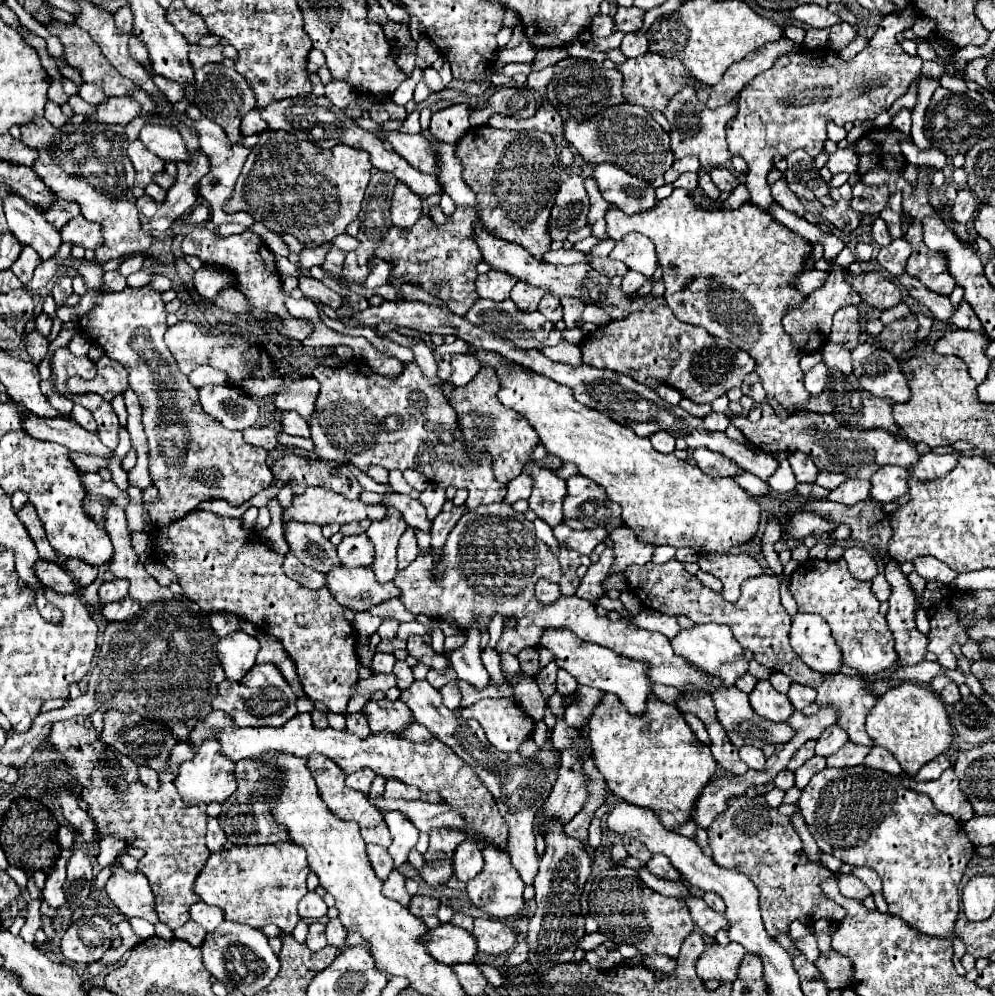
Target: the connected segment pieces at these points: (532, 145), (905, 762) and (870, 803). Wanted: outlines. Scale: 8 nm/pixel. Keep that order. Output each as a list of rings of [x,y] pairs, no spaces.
[[[477,126],[455,144],[455,154],[459,154],[463,162],[467,186],[471,186],[475,198],[479,198],[479,218],[483,226],[497,238],[515,242],[527,248],[537,260],[543,260],[543,254],[551,248],[547,222],[561,186],[561,162],[553,136],[539,130],[511,132]]]
[[[903,682],[877,700],[875,708],[867,716],[867,734],[877,746],[887,748],[909,776],[915,776],[921,766],[943,754],[953,740],[945,704],[931,688],[913,682]]]
[[[867,766],[825,768],[817,772],[803,790],[797,806],[823,854],[833,854],[851,866],[869,866],[881,876],[881,894],[889,904],[891,916],[901,918],[927,936],[951,940],[959,958],[966,953],[965,944],[955,938],[951,930],[959,912],[959,882],[967,868],[967,858],[971,860],[973,856],[973,844],[967,840],[967,834],[957,820],[939,812],[925,794],[903,788],[899,778]]]

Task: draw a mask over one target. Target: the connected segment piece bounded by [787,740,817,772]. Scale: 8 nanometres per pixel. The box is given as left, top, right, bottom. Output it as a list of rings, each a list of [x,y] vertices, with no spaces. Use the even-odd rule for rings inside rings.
[[[807,740],[807,742],[793,754],[793,758],[791,758],[789,764],[787,764],[787,770],[795,772],[801,764],[805,764],[805,762],[815,754],[815,744],[817,744],[817,740]]]

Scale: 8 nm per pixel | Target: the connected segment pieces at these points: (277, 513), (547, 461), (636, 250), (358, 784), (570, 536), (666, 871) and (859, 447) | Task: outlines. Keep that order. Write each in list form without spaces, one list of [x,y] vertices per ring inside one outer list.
[[[277,498],[272,499],[267,508],[271,513],[271,524],[260,533],[260,538],[267,546],[272,550],[275,550],[278,554],[286,555],[289,552],[288,544],[283,537],[283,528],[281,521],[281,514],[283,508],[280,506]]]
[[[547,454],[541,462],[535,462],[537,466],[541,466],[541,468],[547,468],[547,470],[551,470],[553,474],[557,474],[557,470],[563,466],[563,460],[561,458],[557,458],[557,456],[553,456],[553,454]]]
[[[627,234],[625,238],[621,238],[615,244],[609,258],[625,262],[631,270],[641,272],[647,278],[647,284],[638,290],[635,298],[650,294],[652,290],[651,278],[657,268],[657,256],[655,256],[655,246],[647,236],[643,238],[643,234]]]
[[[361,768],[361,770],[353,772],[353,774],[347,774],[347,780],[345,780],[345,782],[347,782],[349,788],[361,790],[365,796],[369,796],[369,786],[371,786],[373,778],[375,778],[375,772],[373,772],[373,770]]]
[[[559,524],[553,528],[555,538],[559,538],[561,542],[567,542],[569,548],[577,550],[583,556],[589,556],[597,544],[605,542],[607,538],[607,530],[605,528],[593,528],[593,530],[573,530],[565,524]]]
[[[653,854],[653,858],[647,862],[647,870],[659,878],[671,880],[671,882],[679,882],[679,872],[675,868],[671,868],[671,862],[667,856],[663,854]]]
[[[765,402],[761,404],[763,416],[759,422],[751,422],[745,416],[737,416],[731,420],[735,428],[739,428],[749,442],[753,442],[763,452],[805,452],[811,456],[815,466],[821,472],[841,472],[847,478],[869,480],[881,466],[901,466],[911,468],[919,462],[919,454],[915,444],[909,440],[895,440],[887,430],[851,430],[841,426],[831,414],[819,412],[795,412],[789,418],[777,418],[775,410]]]

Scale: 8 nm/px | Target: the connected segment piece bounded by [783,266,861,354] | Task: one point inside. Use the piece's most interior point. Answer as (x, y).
(809, 325)

